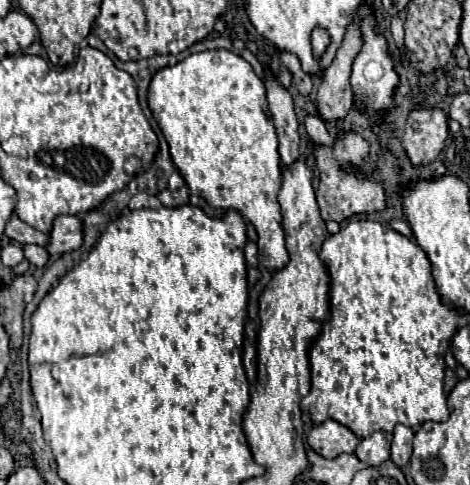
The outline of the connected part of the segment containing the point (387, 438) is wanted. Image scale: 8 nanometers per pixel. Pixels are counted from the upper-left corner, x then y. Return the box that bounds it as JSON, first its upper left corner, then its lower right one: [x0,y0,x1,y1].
[355,431,391,465]

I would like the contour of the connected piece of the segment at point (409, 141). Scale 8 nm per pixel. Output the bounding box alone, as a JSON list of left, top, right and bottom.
[403,107,449,165]

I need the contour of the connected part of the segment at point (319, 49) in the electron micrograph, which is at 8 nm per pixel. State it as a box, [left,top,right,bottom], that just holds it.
[311,29,329,57]

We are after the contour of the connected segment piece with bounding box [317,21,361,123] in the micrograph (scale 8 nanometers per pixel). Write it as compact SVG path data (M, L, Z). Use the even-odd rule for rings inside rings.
M353 21L337 51L337 57L327 67L321 87L317 91L317 115L323 121L337 123L339 119L345 119L347 113L353 109L353 91L349 87L349 75L357 51L361 51L361 31L359 23Z

